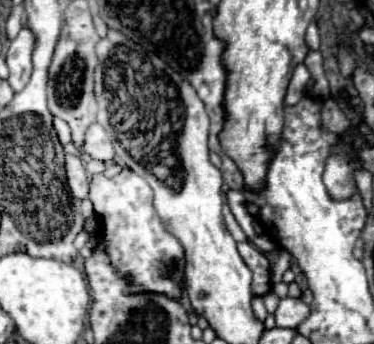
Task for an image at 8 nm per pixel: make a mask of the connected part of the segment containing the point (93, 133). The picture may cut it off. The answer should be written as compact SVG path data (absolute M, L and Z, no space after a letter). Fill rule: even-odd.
M90 124L88 126L88 132L84 136L82 152L90 154L94 160L112 162L112 158L114 158L112 140L110 140L108 132L104 132L104 128L100 128L100 124Z

